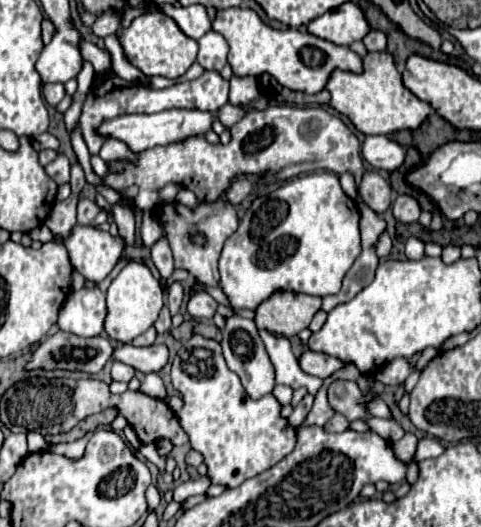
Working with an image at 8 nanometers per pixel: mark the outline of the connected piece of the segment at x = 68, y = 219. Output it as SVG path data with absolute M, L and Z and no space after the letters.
M75 162L71 166L71 172L73 176L79 174L79 180L71 180L71 194L67 200L63 200L59 206L53 206L49 216L45 218L45 224L51 228L51 232L57 234L57 242L61 242L63 236L67 236L71 232L71 228L77 224L77 218L75 218L75 206L77 206L77 200L79 200L79 194L85 186L85 178L83 178L83 170L81 166Z

